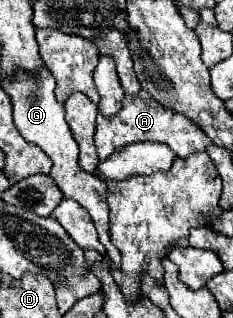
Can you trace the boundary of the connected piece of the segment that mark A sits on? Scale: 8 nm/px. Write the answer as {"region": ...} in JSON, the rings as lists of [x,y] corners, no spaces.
{"region":[[[139,92],[137,96],[125,94],[121,112],[117,116],[113,116],[111,120],[97,116],[95,146],[97,146],[99,160],[109,158],[117,148],[123,148],[123,146],[135,144],[135,142],[159,142],[159,144],[167,144],[179,158],[187,158],[189,154],[205,150],[211,144],[211,140],[205,136],[205,132],[201,128],[197,128],[189,118],[163,108],[159,102],[155,102],[145,92]]]}

